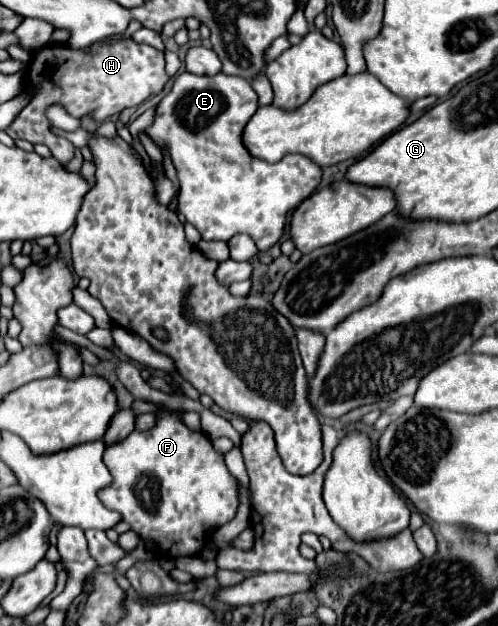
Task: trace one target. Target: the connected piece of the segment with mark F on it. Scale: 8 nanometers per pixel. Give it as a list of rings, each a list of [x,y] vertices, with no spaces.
[[[160,407],[156,411],[158,421],[150,431],[132,431],[122,443],[106,447],[104,465],[112,475],[112,483],[98,493],[100,501],[108,509],[118,511],[132,531],[136,531],[144,541],[156,545],[158,555],[170,559],[200,555],[208,545],[210,533],[232,521],[240,505],[238,479],[228,471],[224,457],[212,447],[208,435],[184,427],[182,415],[182,409],[172,411]]]

